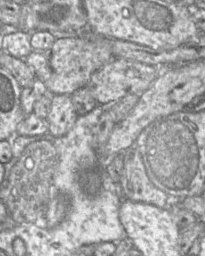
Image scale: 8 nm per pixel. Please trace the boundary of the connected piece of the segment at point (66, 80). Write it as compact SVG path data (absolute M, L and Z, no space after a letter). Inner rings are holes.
M57 38L53 45L43 51L32 51L25 59L36 79L44 83L48 94L69 95L87 86L91 75L114 58L108 45L86 38Z

